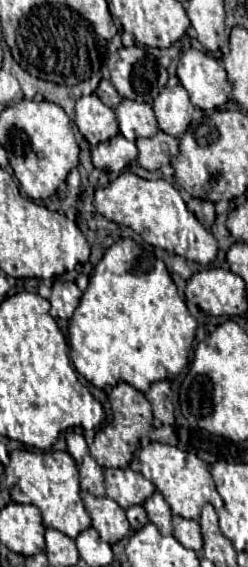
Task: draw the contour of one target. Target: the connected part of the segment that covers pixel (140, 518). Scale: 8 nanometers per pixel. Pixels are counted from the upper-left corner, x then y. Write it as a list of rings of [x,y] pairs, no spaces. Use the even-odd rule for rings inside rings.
[[[131,506],[131,508],[127,508],[127,520],[129,520],[129,524],[131,524],[133,530],[141,530],[149,522],[147,512],[143,510],[143,506]]]

